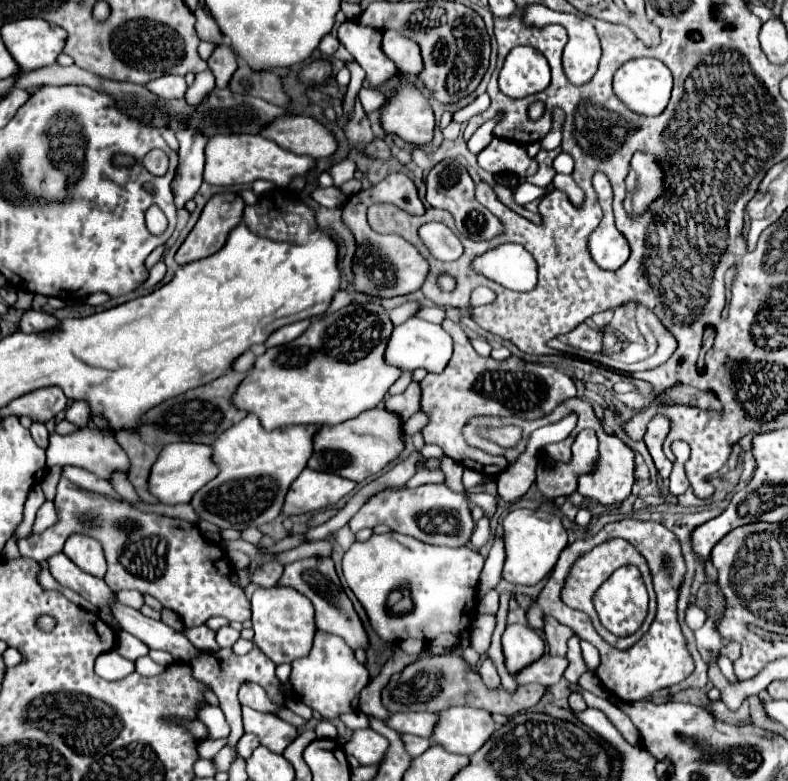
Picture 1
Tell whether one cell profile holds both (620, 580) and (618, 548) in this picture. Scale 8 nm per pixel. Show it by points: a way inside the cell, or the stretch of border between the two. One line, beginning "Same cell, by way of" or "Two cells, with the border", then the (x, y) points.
Two cells, with the border (632, 634), (641, 627), (648, 613), (648, 591), (639, 568), (631, 564), (619, 567), (595, 591), (595, 594), (592, 594)

